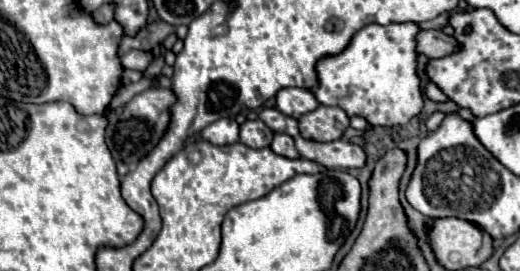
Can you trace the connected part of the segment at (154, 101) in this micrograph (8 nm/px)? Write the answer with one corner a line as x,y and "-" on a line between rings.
151,88
137,94
121,114
109,118
107,126
107,146
115,160
125,162
127,166
137,166
167,134
171,124
171,106
177,102
177,96
171,88

